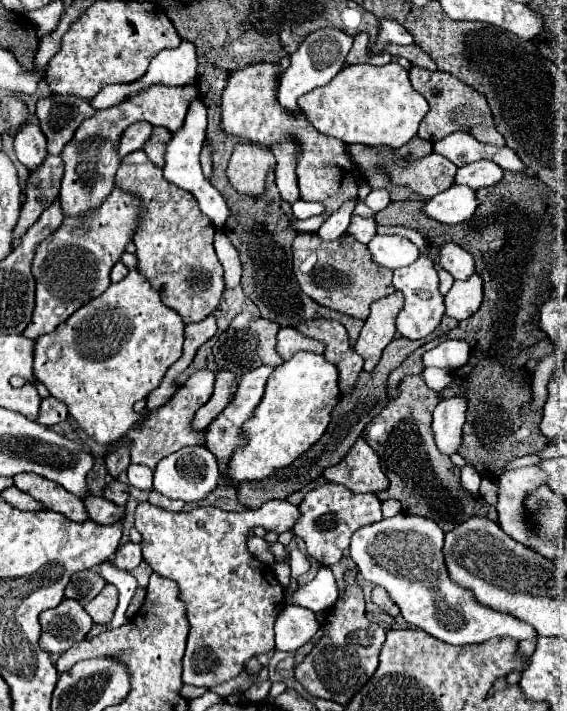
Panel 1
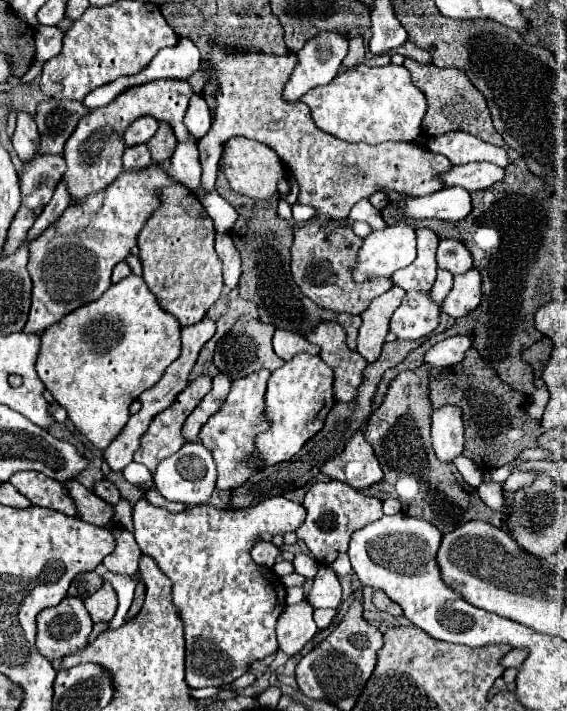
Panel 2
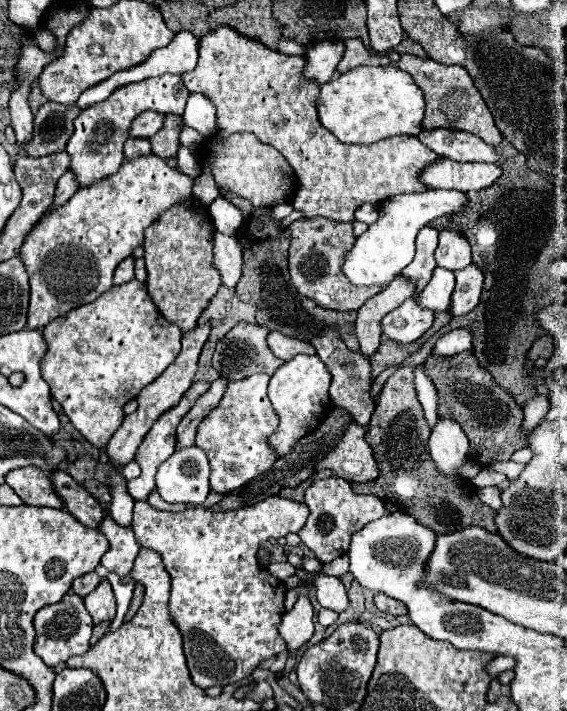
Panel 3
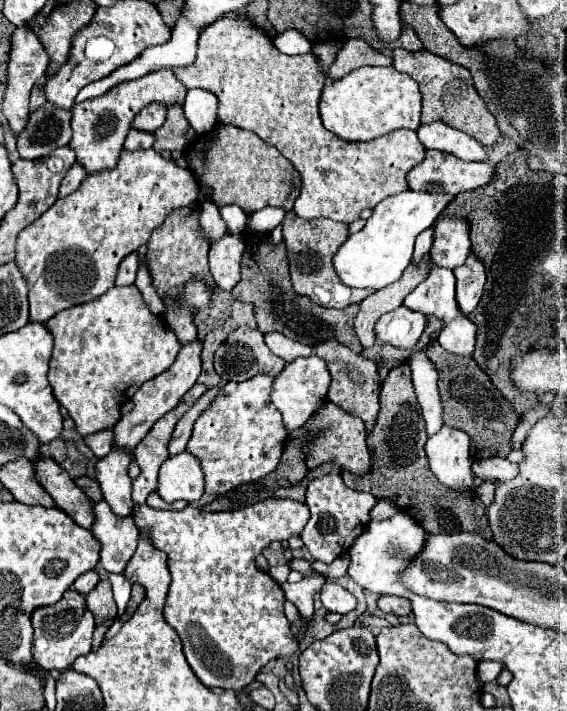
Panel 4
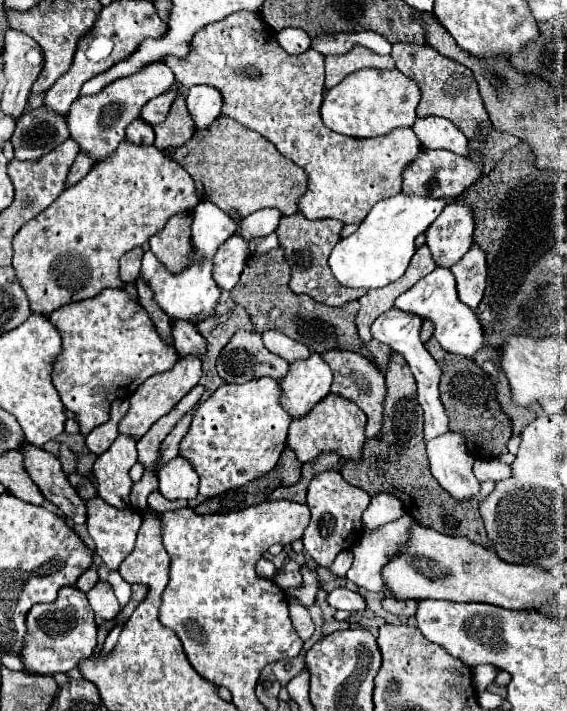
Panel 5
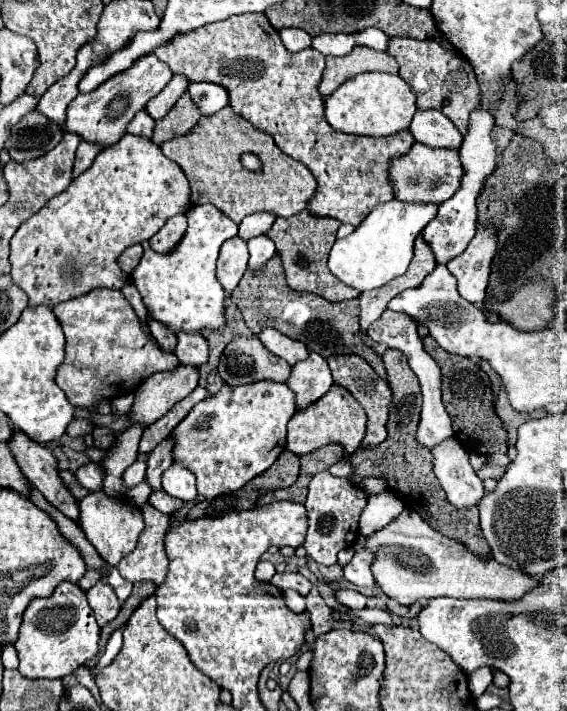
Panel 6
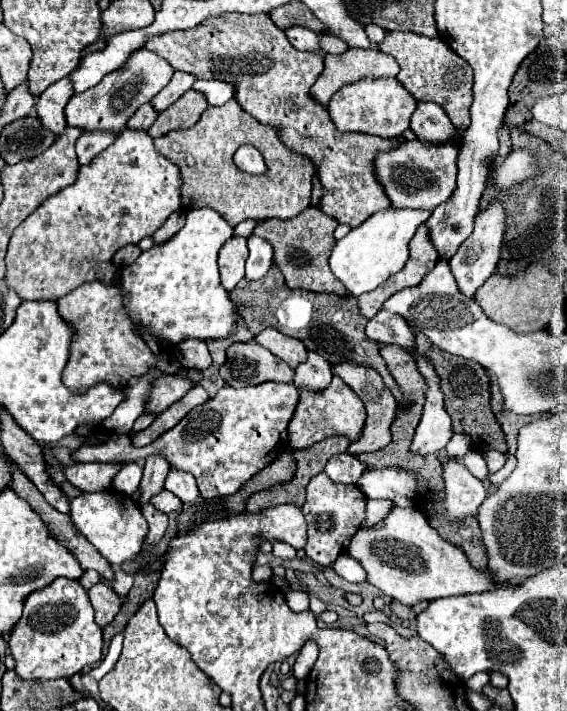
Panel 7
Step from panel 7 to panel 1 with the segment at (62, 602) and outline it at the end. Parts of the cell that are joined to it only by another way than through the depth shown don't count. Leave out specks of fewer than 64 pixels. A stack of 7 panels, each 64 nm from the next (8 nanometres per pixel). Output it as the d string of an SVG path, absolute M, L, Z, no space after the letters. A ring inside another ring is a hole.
M64 600L60 606L40 614L40 646L48 654L64 654L86 638L92 624L90 614L80 602Z

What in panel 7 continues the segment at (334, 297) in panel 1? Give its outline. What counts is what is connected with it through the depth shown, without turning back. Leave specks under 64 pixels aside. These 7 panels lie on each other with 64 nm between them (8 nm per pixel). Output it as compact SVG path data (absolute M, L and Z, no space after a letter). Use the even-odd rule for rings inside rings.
M306 208L290 220L280 220L280 218L262 220L260 224L254 226L252 234L270 242L270 246L274 248L272 264L276 264L280 268L280 272L284 274L286 284L290 288L302 288L302 290L310 290L310 292L332 292L332 294L344 296L346 288L338 282L338 278L332 274L332 270L328 266L330 252L336 244L336 240L332 236L336 226L338 226L338 222L332 216L326 216L318 208Z

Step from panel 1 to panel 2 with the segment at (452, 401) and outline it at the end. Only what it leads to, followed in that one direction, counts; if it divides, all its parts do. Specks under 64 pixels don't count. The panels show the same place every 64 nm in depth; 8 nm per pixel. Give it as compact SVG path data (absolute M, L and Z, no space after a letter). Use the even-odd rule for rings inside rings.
M442 406L432 412L432 446L436 458L444 464L452 462L464 450L462 414L456 406Z

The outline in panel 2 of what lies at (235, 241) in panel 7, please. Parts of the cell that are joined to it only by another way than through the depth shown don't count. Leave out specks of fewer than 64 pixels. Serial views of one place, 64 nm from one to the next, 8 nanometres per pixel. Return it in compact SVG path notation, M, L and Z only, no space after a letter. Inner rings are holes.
M216 234L216 254L222 262L224 284L228 288L236 288L240 280L240 252L228 234Z

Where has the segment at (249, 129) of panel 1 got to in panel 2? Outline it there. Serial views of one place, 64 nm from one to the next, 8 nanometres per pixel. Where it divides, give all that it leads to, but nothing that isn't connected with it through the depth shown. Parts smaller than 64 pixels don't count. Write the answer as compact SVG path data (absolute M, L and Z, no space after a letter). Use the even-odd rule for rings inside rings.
M212 42L206 62L202 62L200 68L196 70L196 74L192 74L192 78L188 78L188 82L196 94L202 94L204 86L210 80L218 82L218 90L214 92L216 110L214 110L212 130L198 142L200 162L202 162L204 172L202 172L200 190L196 194L208 194L216 188L218 160L222 154L220 150L222 150L222 144L232 136L246 136L246 138L258 140L262 144L268 144L272 150L276 150L278 156L284 160L284 164L292 170L292 174L300 186L298 204L312 206L318 216L330 218L330 220L348 220L348 214L356 202L360 202L362 198L370 198L372 194L376 194L380 190L392 190L392 192L406 194L406 196L424 196L424 194L432 194L442 188L438 174L446 172L452 166L452 162L440 154L432 154L428 148L416 146L416 142L384 142L384 144L370 146L370 144L348 144L332 134L324 134L324 130L320 130L312 122L312 112L308 110L308 106L304 106L302 100L288 102L282 96L282 90L284 90L288 78L292 76L294 68L296 68L294 54L272 56L272 54L260 54L254 50L240 52L236 48L228 48L228 46L220 46L220 44Z

